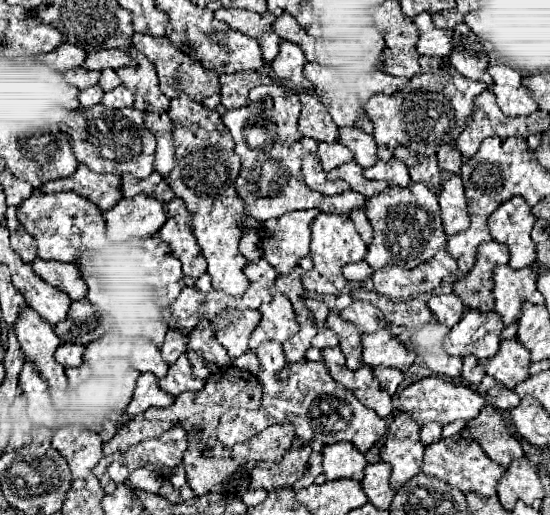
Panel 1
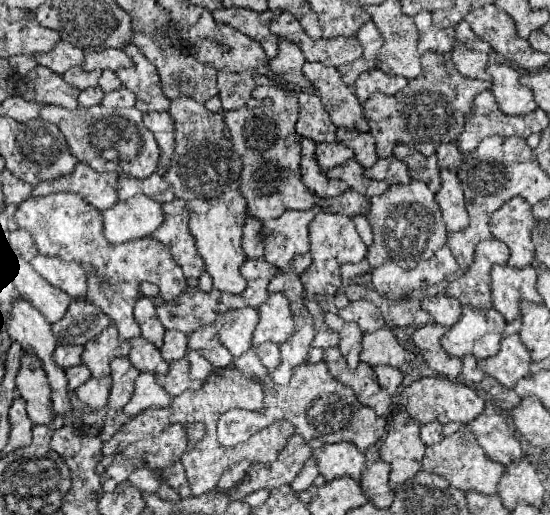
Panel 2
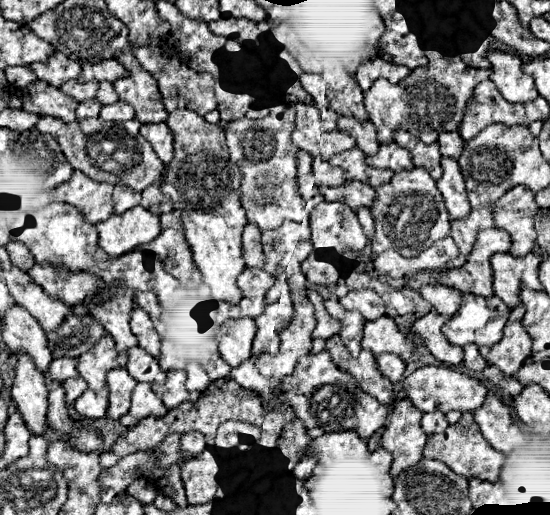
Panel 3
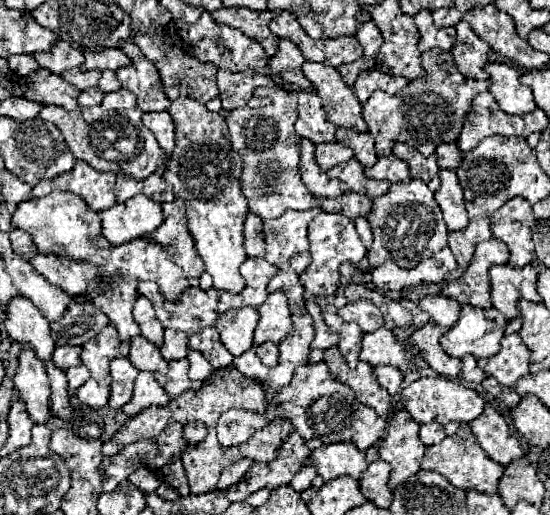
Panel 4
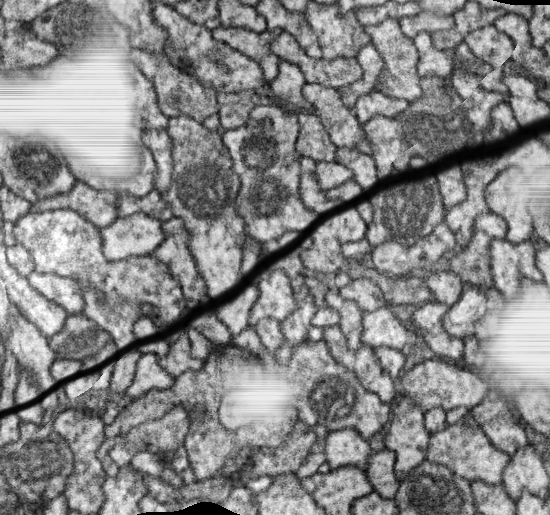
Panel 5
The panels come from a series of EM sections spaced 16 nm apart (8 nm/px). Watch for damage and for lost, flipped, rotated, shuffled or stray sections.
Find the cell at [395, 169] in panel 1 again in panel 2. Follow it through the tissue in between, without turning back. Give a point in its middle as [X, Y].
[391, 170]

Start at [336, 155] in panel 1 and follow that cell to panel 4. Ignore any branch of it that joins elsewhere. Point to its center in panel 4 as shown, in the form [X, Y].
[328, 156]

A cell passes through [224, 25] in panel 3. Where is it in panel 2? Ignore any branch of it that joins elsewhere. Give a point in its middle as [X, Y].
[257, 24]

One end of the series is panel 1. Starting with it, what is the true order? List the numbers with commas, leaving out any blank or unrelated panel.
1, 5, 2, 4, 3

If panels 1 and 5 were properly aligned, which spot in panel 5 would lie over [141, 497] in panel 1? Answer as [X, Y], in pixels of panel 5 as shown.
[144, 481]

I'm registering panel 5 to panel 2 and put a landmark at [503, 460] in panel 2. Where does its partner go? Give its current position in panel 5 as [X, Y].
[508, 448]

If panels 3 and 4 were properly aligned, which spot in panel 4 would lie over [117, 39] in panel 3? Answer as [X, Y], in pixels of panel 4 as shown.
[119, 28]

